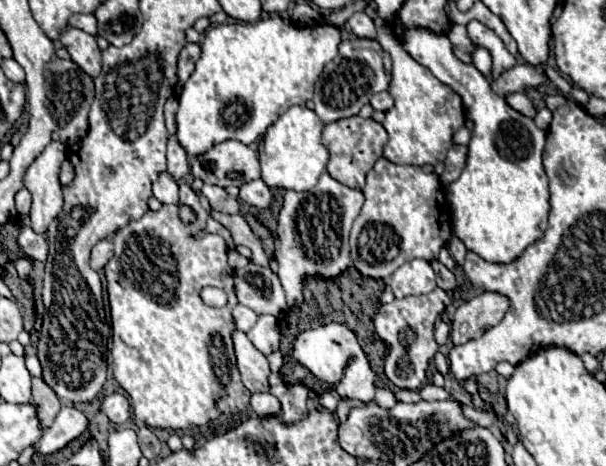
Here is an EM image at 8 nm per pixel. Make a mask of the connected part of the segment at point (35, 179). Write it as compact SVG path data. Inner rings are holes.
M51 141L25 173L25 187L29 187L33 195L31 227L33 231L41 231L41 235L47 233L49 223L63 207L63 193L59 185L61 159L65 159L65 145L61 141Z

